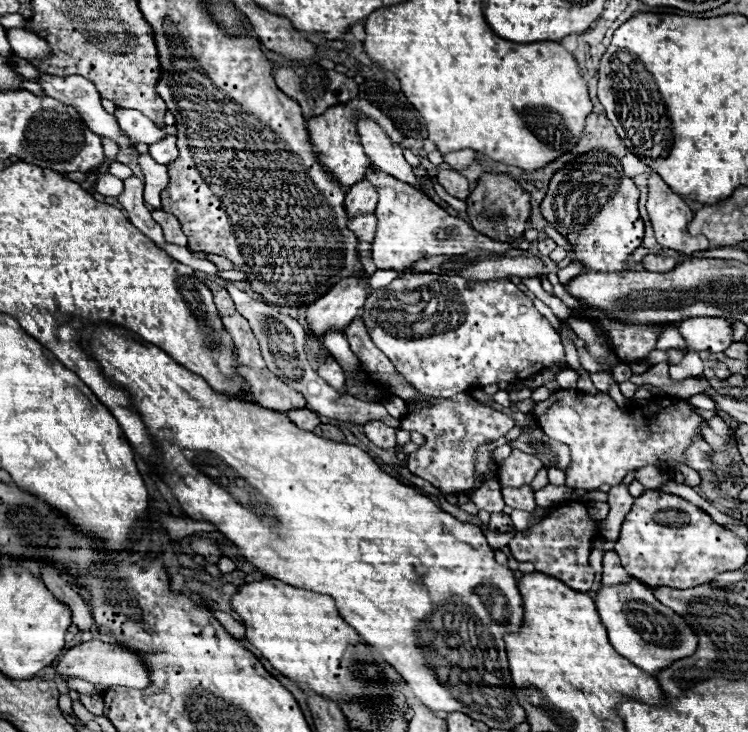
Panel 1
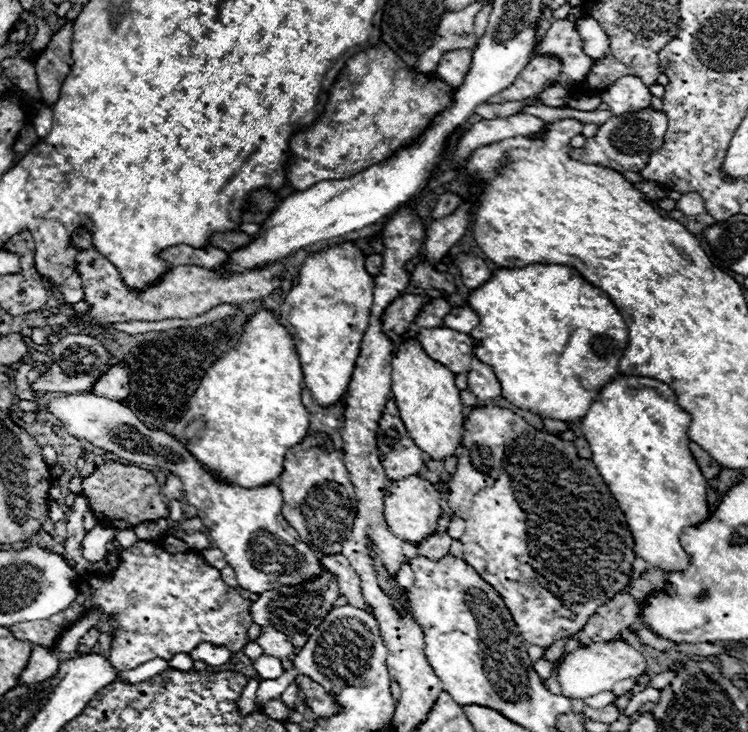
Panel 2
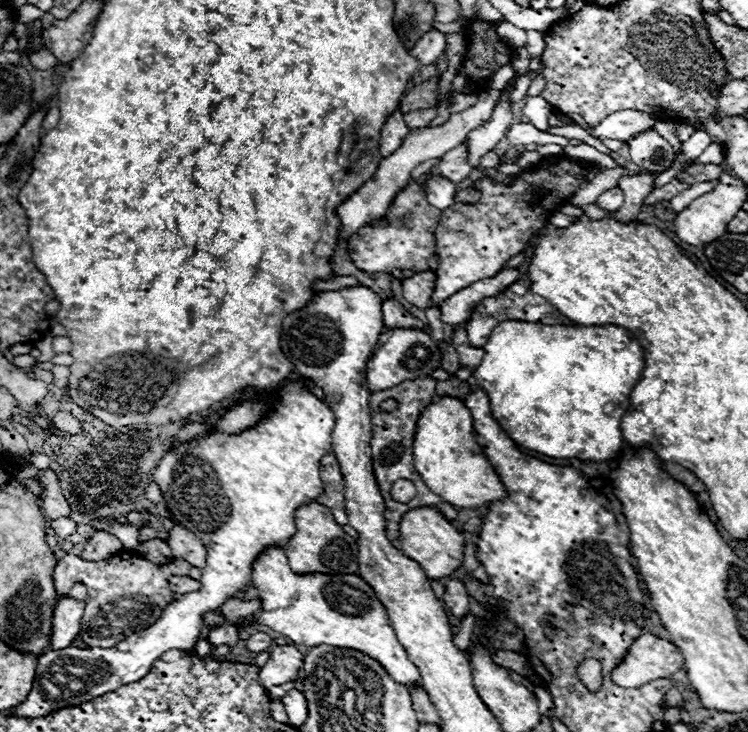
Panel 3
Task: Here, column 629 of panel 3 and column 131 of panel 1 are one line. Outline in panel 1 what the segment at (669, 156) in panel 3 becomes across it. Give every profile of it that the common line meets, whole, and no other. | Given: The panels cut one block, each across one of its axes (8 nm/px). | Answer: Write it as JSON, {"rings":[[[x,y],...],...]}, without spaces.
{"rings":[[[42,74],[38,80],[46,96],[60,100],[66,106],[72,106],[78,110],[80,118],[86,122],[86,126],[96,132],[98,136],[108,136],[122,148],[134,146],[130,140],[126,140],[126,134],[118,130],[118,122],[112,114],[108,114],[100,104],[100,94],[96,86],[82,78],[82,76],[50,76]]]}

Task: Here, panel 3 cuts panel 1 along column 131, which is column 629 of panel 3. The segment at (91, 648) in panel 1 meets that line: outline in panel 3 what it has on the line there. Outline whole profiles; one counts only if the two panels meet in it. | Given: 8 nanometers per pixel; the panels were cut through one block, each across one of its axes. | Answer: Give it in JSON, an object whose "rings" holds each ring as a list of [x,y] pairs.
{"rings":[[[642,634],[632,642],[626,658],[610,672],[610,678],[622,688],[638,688],[656,678],[672,678],[682,666],[684,658],[672,642]]]}

